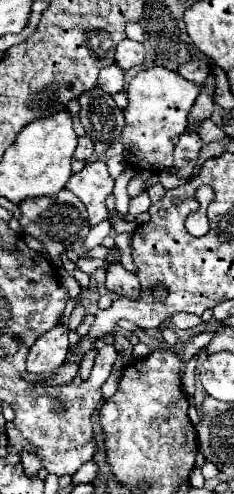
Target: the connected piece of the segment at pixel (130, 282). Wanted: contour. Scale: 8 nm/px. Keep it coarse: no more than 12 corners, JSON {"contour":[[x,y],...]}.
{"contour":[[108,264],[106,288],[138,298],[138,278],[122,264]]}

